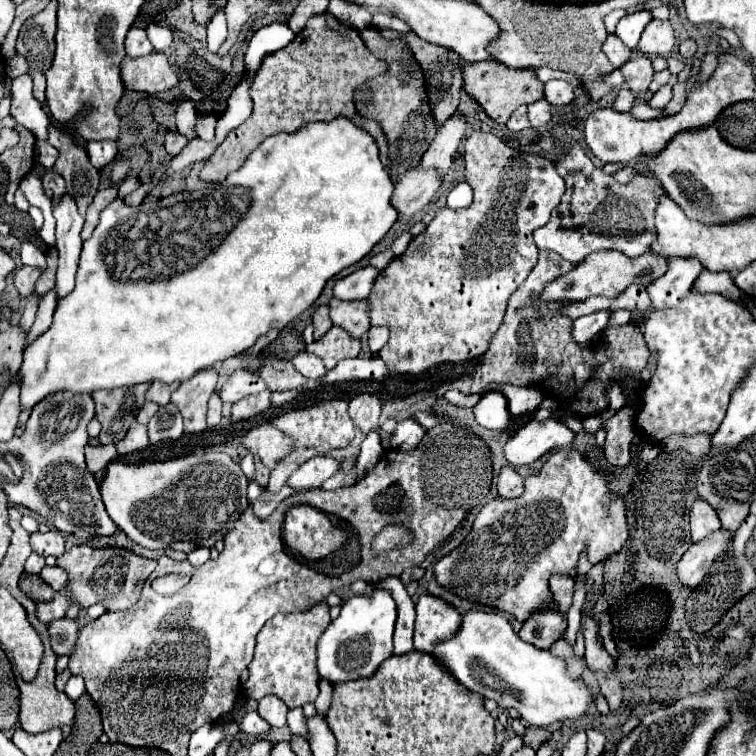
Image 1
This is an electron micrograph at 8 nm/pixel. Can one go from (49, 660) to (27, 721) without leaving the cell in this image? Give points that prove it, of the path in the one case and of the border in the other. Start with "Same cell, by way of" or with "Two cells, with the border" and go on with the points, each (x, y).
Same cell, by way of (43, 682)

